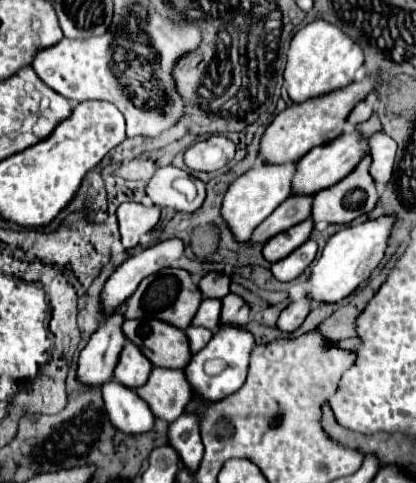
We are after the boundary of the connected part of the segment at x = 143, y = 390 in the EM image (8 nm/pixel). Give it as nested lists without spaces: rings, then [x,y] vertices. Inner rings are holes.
[[[154,367],[148,381],[138,387],[138,393],[156,417],[172,423],[184,413],[184,407],[192,397],[192,387],[188,385],[184,369]]]

